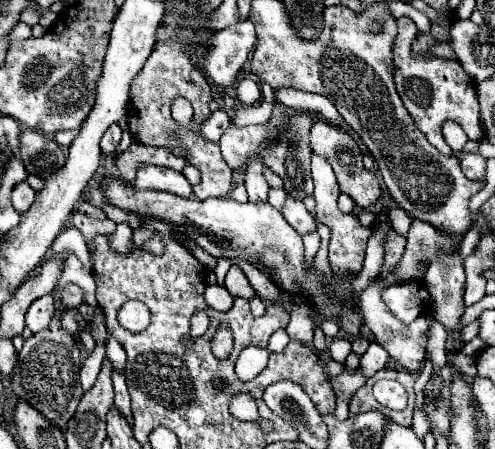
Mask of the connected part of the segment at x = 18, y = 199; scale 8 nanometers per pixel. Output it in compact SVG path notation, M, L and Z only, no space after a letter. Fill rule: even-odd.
M20 182L20 186L12 190L12 206L18 212L26 212L32 206L32 202L34 202L34 190L26 182Z

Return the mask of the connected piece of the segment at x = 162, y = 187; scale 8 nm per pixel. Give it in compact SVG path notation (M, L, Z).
M140 164L136 170L136 182L134 186L138 190L156 190L156 192L170 192L182 198L192 196L192 186L184 178L184 174L174 172L170 168L154 166L154 164Z

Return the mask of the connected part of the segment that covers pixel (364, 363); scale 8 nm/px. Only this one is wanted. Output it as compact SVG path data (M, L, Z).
M372 342L372 344L368 346L368 350L364 352L362 360L360 360L360 368L362 368L364 376L366 376L366 378L370 378L370 376L374 376L378 370L386 368L388 358L390 358L390 356L388 356L388 352L386 352L380 344Z

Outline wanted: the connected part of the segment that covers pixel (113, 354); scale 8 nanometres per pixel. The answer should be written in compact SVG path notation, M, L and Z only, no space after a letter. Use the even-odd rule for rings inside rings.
M108 332L108 340L106 340L106 356L108 356L108 360L112 362L114 368L124 370L124 362L126 362L124 348L120 346L120 342L110 332Z

